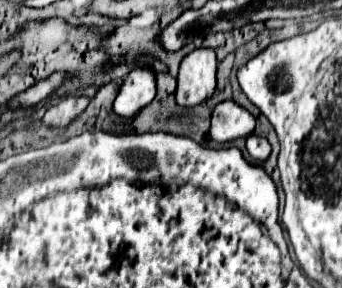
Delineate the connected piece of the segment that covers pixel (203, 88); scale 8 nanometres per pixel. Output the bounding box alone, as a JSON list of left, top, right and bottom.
[176,49,216,107]

